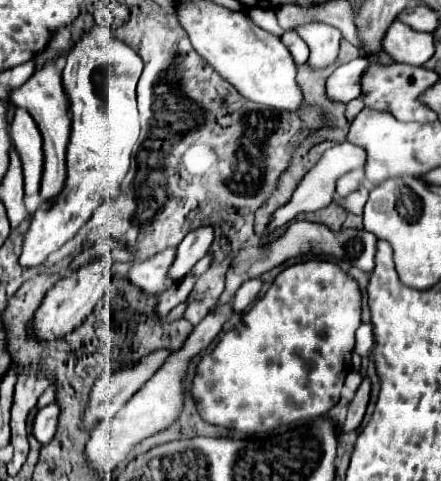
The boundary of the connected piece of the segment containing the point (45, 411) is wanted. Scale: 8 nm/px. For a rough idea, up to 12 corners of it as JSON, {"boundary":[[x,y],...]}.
{"boundary":[[57,402],[39,410],[33,436],[47,444],[61,416]]}

